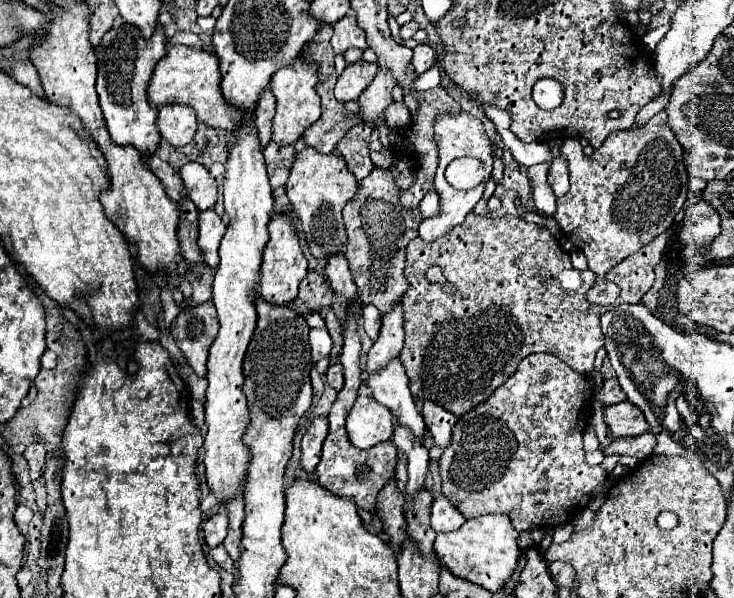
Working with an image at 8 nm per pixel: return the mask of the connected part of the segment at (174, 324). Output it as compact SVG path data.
M211 301L191 309L187 307L171 321L171 335L199 377L207 375L209 347L215 341L217 331L219 321Z

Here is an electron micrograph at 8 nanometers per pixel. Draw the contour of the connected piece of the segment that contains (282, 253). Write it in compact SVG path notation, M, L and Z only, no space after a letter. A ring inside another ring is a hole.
M273 213L267 229L269 229L269 241L263 251L259 295L273 305L289 305L297 297L301 279L305 279L307 275L307 259L299 247L299 235L295 231L295 225L287 219L285 213Z

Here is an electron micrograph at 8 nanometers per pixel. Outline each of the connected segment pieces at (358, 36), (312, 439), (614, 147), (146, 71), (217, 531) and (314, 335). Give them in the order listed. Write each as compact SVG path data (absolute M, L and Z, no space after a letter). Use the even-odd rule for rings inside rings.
M349 13L347 17L343 17L341 21L337 21L333 25L333 39L331 39L331 45L333 45L333 53L335 55L343 55L349 47L355 47L355 49L361 49L365 51L369 45L365 41L365 31L357 25L357 19L353 13Z
M315 417L301 441L303 451L301 451L301 467L305 471L315 471L319 459L321 459L321 447L323 441L329 433L329 419L327 417Z
M667 111L657 113L643 127L613 131L591 157L583 155L579 137L569 137L561 145L561 155L565 155L569 161L571 189L557 199L555 219L563 235L585 253L589 269L597 275L605 275L611 267L639 251L643 245L651 243L657 235L671 229L675 215L683 207L689 193L689 173L683 163L683 147L667 127Z
M121 23L119 27L109 29L99 47L95 47L97 55L97 95L99 105L103 109L109 135L119 145L133 145L141 151L143 159L155 153L159 145L157 131L157 109L147 103L147 83L157 61L165 55L165 31L157 27L149 39L143 39L141 31L129 23Z
M215 513L213 517L209 517L203 525L203 535L209 547L217 547L219 543L223 543L223 539L227 537L227 515Z
M311 329L309 331L309 345L311 345L311 357L313 361L319 361L323 357L331 357L331 349L333 349L333 341L331 335L327 333L327 329Z

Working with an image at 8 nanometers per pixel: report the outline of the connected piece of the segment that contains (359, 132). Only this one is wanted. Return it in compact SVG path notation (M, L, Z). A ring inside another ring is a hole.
M359 123L351 127L345 137L337 143L337 151L345 157L349 171L361 181L373 171L373 163L369 159L369 137L373 127L367 123Z

